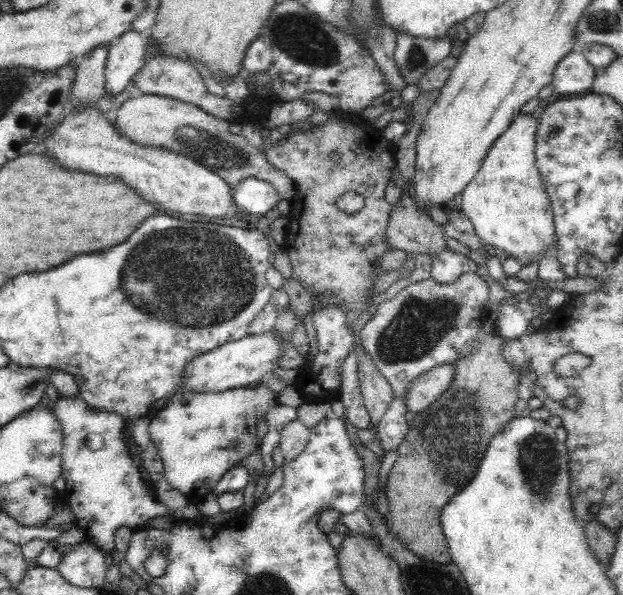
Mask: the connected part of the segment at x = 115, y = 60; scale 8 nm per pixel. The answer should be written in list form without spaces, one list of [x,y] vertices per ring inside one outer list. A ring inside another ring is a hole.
[[[134,30],[126,32],[107,48],[104,66],[104,92],[108,95],[121,93],[133,80],[145,61],[147,36]]]

